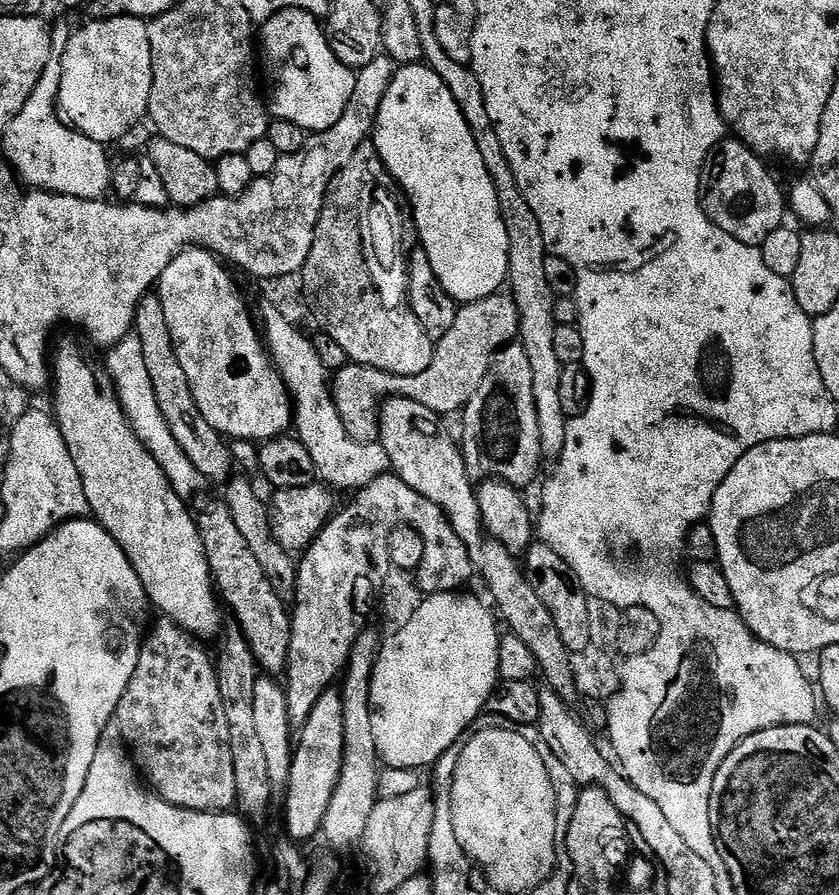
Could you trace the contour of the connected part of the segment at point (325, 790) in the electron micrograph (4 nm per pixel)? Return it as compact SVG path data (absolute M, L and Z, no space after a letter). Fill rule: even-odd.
M329 690L322 694L322 698L318 698L314 714L310 714L303 728L299 729L292 754L287 799L282 805L283 811L288 811L286 832L296 842L308 840L315 832L317 835L323 829L334 786L338 786L338 778L342 774L344 753L342 724L342 698L339 691Z

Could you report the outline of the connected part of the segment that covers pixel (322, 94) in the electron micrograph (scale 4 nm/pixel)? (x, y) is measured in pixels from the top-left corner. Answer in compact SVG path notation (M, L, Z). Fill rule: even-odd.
M291 8L275 12L261 28L258 40L262 45L262 72L268 75L272 87L266 92L271 119L294 122L309 134L330 130L342 118L354 94L356 72L330 50L325 25L306 10Z

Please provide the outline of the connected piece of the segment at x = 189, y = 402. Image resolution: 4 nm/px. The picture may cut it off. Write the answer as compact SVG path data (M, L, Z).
M149 294L138 302L134 334L138 342L142 342L142 358L146 358L146 371L150 373L150 382L154 382L154 398L158 398L158 410L162 410L162 418L166 418L166 426L170 426L174 442L182 446L182 454L194 462L198 474L202 474L205 481L212 483L213 480L223 485L231 480L234 461L229 441L214 430L206 418L202 418L202 410L198 410L198 402L194 402L194 394L190 394L190 382L186 382L186 373L178 362L178 354L170 338L170 322L166 322L159 295Z

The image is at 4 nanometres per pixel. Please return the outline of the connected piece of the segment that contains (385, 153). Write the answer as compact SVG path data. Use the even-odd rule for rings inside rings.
M427 63L405 64L397 67L396 72L392 75L390 86L382 98L382 106L378 106L378 118L375 128L372 129L370 140L371 143L376 145L386 170L396 179L401 192L408 197L412 219L416 222L419 247L426 250L426 258L430 258L430 266L434 266L434 274L438 274L438 282L442 282L442 290L446 290L446 294L454 297L457 305L460 306L473 304L487 296L497 295L503 289L500 287L505 287L508 279L508 235L506 234L506 222L502 218L496 187L490 178L490 170L486 170L486 162L482 162L482 154L478 151L478 142L474 142L474 134L470 130L462 110L458 106L458 102L454 102L454 94L450 94L446 82L442 82L442 78L438 78L438 74L432 68L429 68Z

